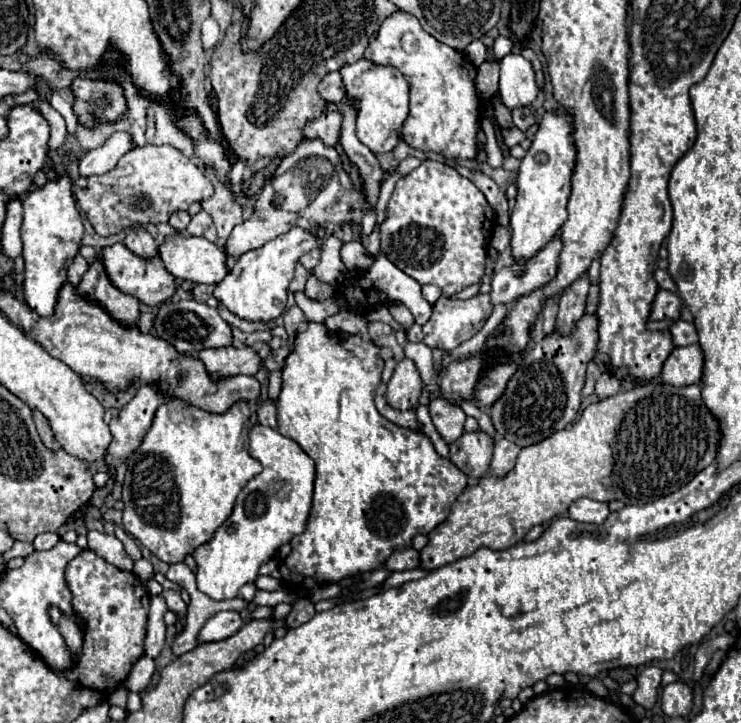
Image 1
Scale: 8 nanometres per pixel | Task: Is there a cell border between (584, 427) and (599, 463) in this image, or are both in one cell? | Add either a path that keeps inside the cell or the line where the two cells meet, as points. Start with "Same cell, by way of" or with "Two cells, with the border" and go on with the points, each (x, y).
Same cell, by way of (578, 435)

